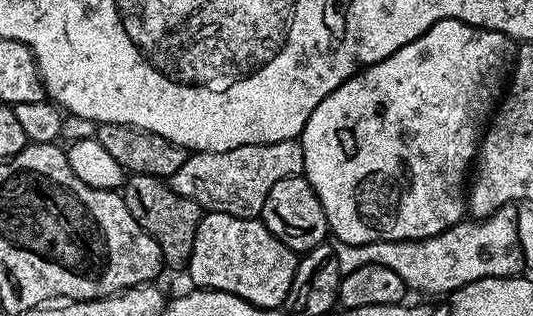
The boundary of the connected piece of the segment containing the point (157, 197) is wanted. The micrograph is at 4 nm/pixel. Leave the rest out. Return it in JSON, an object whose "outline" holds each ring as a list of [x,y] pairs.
{"outline":[[[129,174],[123,183],[123,197],[131,216],[139,220],[139,228],[143,228],[159,244],[162,263],[166,267],[188,267],[191,260],[191,248],[195,248],[195,232],[201,223],[202,208],[195,200],[187,200],[187,196],[179,196],[169,187],[168,181],[155,176]]]}

